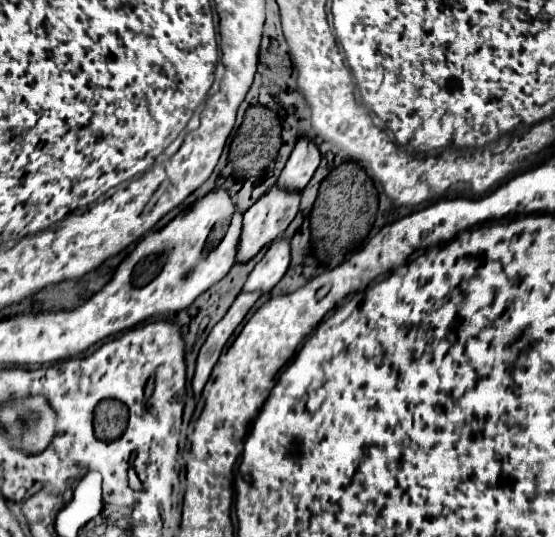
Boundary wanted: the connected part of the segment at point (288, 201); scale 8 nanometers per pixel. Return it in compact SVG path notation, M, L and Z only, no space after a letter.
M272 186L254 206L250 206L244 212L244 224L242 224L242 238L238 242L238 262L248 262L254 258L264 246L272 244L294 220L300 206L300 194L298 192L286 192L278 186Z

